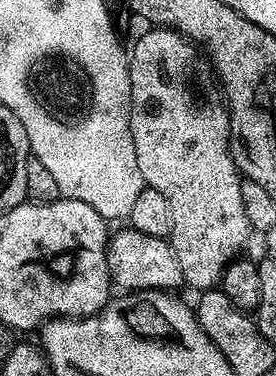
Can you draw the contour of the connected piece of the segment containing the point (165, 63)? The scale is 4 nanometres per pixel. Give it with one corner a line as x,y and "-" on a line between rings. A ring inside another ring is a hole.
149,28
149,31
134,44
133,50
128,55
129,79
131,80
131,108
129,109
129,123
131,124
131,140
135,144
135,160
139,160
139,172
141,181
146,186
163,192
167,204
171,204
171,232
168,243
173,247
175,260
179,260
179,272
187,287
194,286
197,292
214,289
220,283
223,272
229,263
234,261
242,253
241,250
249,242
251,227
247,220
247,212
243,212
243,195
239,192
242,175
233,162
229,151
229,112
223,101
223,94
215,85
215,75
202,51
194,43
185,38
175,30
164,28

